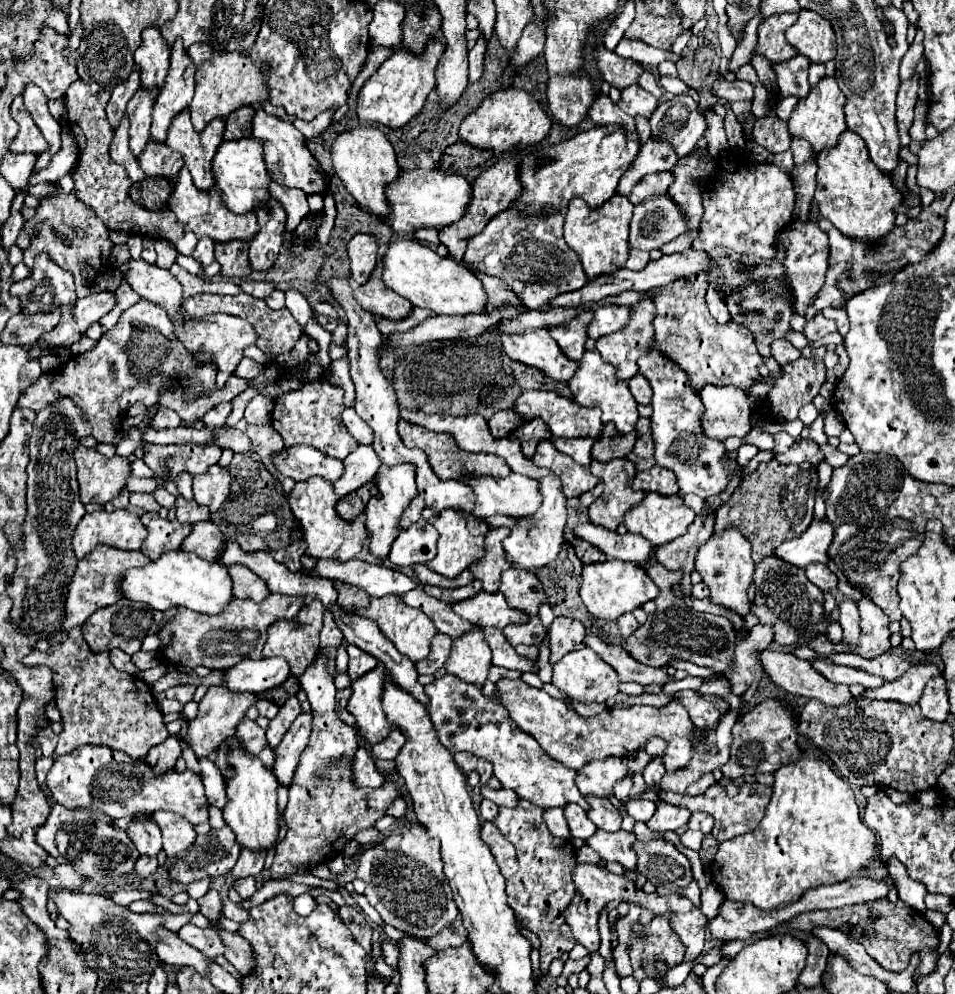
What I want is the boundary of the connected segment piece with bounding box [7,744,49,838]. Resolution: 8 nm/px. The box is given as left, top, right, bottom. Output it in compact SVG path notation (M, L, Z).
M19 744L21 760L21 784L17 790L17 798L11 804L13 810L13 822L7 828L9 834L15 838L21 836L25 828L37 830L49 816L49 804L45 792L39 788L39 782L35 778L35 748L31 744Z

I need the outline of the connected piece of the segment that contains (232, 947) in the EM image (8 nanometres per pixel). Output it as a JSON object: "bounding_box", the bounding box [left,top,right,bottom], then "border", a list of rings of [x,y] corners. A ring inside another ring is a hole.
{"bounding_box":[221,930,257,976],"border":[[[221,930],[221,938],[227,946],[225,950],[225,958],[245,976],[249,976],[255,968],[257,962],[253,960],[253,950],[249,946],[249,942],[245,942],[245,938],[241,938],[239,932],[225,932]]]}

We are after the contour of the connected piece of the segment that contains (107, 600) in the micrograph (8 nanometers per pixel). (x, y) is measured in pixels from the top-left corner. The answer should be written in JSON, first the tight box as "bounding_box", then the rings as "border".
{"bounding_box":[63,546,151,632],"border":[[[97,546],[89,558],[83,558],[77,564],[73,582],[69,584],[69,594],[67,594],[67,602],[65,602],[65,622],[63,628],[67,632],[71,632],[73,628],[83,626],[85,620],[89,620],[89,616],[99,610],[105,608],[109,604],[115,604],[117,600],[121,600],[121,590],[117,590],[117,582],[121,580],[121,574],[125,574],[125,570],[133,568],[133,566],[145,566],[151,560],[145,558],[145,554],[141,552],[125,552],[125,550],[117,550],[111,546]]]}

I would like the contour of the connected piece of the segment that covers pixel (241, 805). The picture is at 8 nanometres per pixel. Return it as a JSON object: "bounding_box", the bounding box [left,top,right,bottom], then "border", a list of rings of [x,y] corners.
{"bounding_box":[223,742,279,852],"border":[[[229,742],[229,764],[235,768],[231,780],[227,780],[227,806],[223,808],[223,818],[235,832],[237,844],[247,850],[269,852],[279,838],[279,808],[277,808],[277,776],[263,766],[263,762],[241,750],[237,742]]]}

